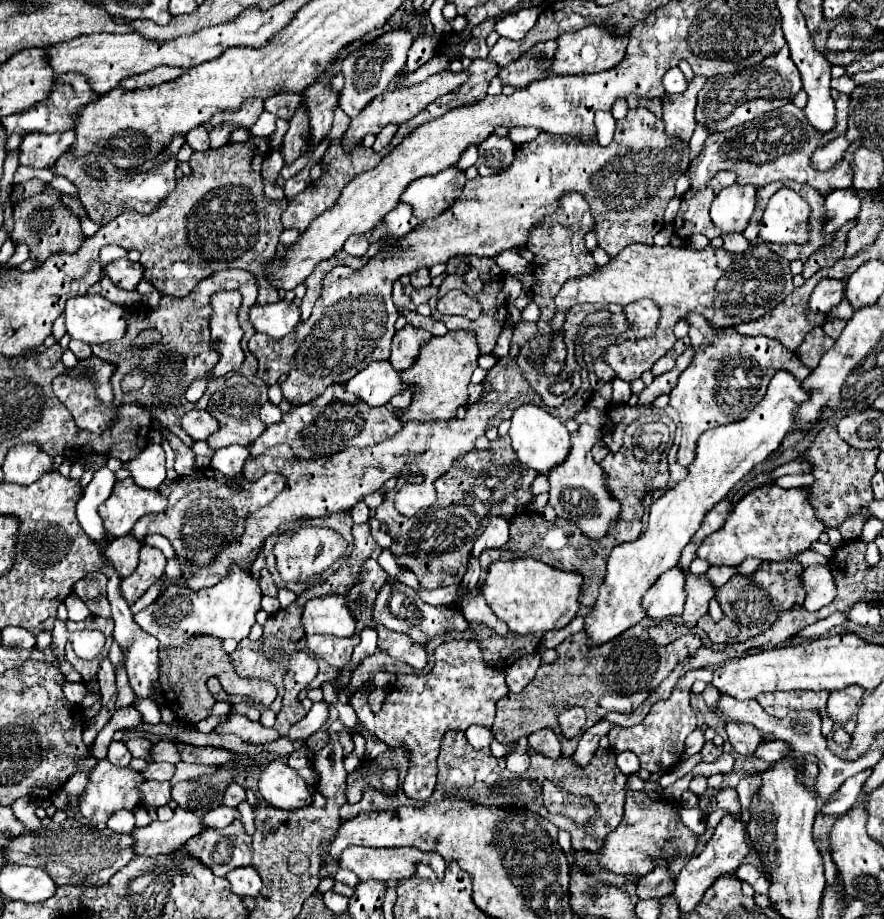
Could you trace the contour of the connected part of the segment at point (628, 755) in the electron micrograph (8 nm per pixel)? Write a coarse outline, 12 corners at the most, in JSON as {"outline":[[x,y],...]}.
{"outline":[[634,752],[618,754],[618,768],[628,774],[638,772],[640,762]]}

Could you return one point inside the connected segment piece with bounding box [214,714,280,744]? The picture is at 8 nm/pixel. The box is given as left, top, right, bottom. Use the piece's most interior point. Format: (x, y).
(252, 732)

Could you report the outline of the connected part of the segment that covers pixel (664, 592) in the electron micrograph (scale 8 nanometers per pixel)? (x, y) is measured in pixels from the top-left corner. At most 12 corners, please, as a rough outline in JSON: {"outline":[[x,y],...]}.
{"outline":[[680,568],[664,572],[644,594],[650,620],[680,616],[684,576]]}

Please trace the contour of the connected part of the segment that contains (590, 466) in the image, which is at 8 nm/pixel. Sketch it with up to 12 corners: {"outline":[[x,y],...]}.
{"outline":[[580,424],[554,466],[548,504],[558,518],[602,538],[620,504],[608,494],[592,446],[602,432]]}

